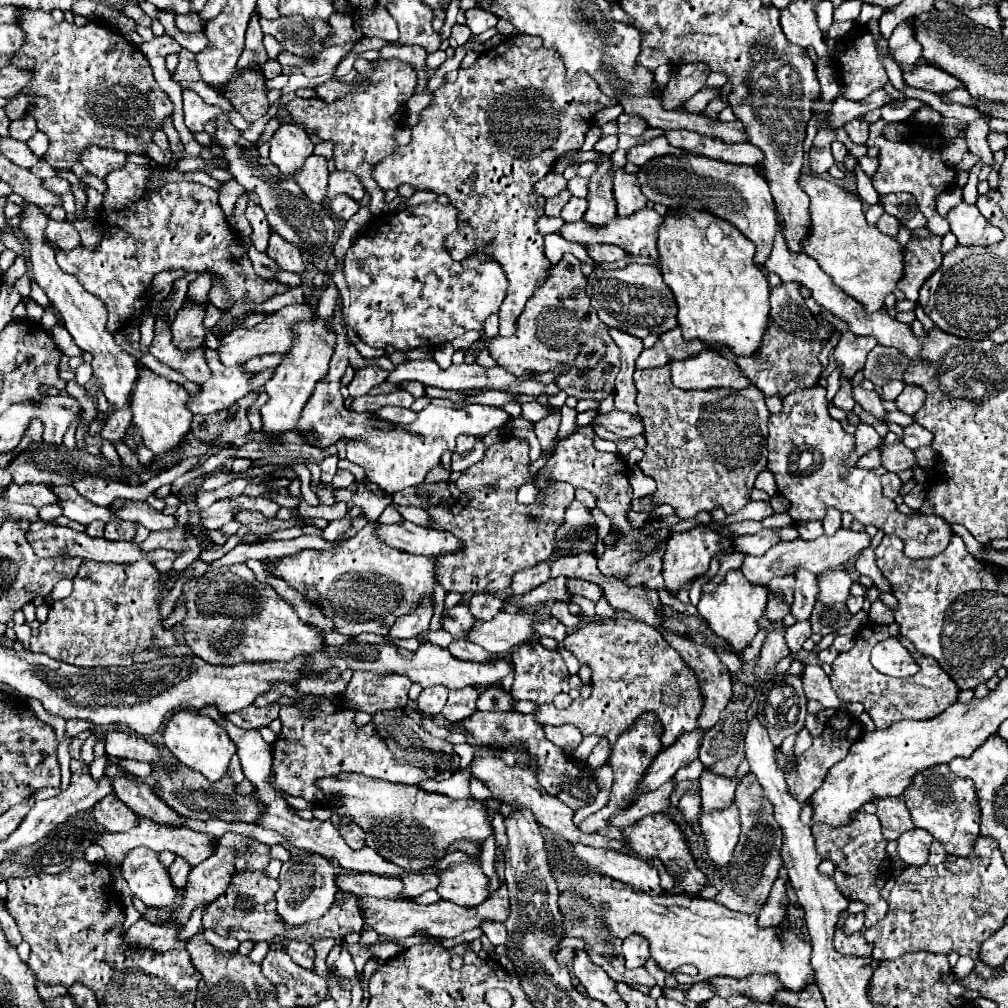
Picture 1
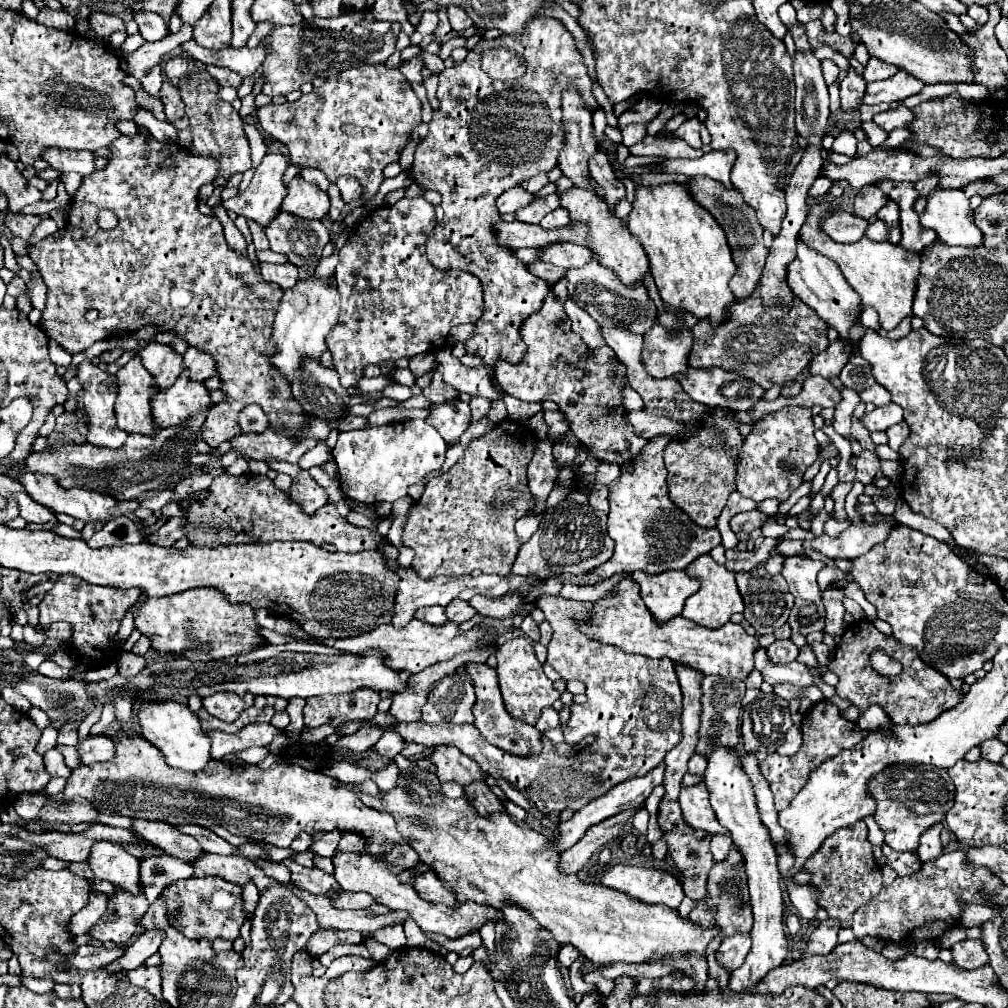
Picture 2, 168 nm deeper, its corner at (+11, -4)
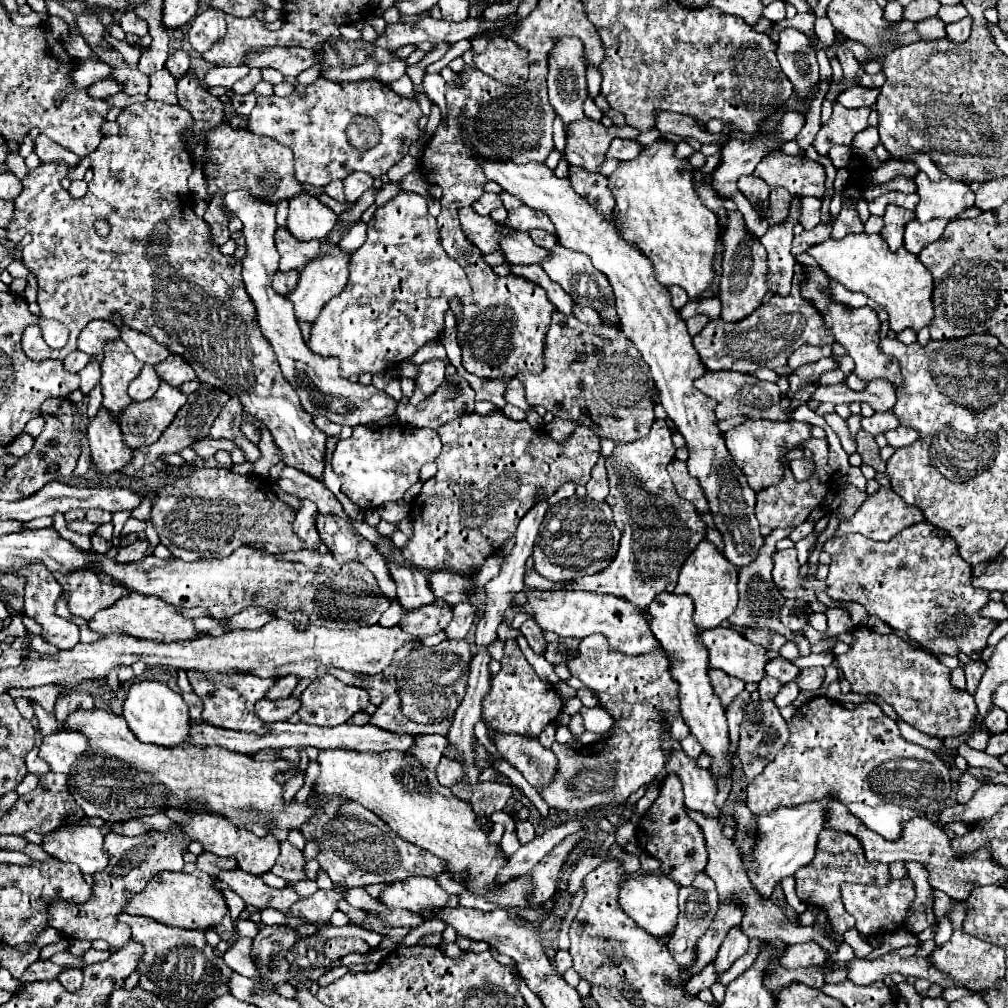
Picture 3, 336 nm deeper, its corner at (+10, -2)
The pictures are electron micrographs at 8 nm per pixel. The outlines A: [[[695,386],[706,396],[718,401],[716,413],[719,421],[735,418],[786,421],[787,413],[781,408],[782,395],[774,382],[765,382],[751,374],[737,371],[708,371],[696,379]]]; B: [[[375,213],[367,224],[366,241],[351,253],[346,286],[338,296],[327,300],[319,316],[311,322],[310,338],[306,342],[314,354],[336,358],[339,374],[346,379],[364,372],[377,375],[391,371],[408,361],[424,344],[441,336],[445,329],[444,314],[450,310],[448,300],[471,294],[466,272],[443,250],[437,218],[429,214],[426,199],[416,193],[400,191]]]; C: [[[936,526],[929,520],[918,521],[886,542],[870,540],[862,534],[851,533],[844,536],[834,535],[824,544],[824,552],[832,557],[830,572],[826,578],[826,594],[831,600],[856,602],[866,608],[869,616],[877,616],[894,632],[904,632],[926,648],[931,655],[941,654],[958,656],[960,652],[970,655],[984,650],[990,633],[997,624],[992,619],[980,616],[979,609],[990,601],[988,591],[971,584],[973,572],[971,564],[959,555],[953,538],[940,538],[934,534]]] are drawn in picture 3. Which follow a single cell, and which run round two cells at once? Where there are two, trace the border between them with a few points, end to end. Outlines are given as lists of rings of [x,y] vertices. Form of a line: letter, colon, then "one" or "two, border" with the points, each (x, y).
A: one
B: one
C: one

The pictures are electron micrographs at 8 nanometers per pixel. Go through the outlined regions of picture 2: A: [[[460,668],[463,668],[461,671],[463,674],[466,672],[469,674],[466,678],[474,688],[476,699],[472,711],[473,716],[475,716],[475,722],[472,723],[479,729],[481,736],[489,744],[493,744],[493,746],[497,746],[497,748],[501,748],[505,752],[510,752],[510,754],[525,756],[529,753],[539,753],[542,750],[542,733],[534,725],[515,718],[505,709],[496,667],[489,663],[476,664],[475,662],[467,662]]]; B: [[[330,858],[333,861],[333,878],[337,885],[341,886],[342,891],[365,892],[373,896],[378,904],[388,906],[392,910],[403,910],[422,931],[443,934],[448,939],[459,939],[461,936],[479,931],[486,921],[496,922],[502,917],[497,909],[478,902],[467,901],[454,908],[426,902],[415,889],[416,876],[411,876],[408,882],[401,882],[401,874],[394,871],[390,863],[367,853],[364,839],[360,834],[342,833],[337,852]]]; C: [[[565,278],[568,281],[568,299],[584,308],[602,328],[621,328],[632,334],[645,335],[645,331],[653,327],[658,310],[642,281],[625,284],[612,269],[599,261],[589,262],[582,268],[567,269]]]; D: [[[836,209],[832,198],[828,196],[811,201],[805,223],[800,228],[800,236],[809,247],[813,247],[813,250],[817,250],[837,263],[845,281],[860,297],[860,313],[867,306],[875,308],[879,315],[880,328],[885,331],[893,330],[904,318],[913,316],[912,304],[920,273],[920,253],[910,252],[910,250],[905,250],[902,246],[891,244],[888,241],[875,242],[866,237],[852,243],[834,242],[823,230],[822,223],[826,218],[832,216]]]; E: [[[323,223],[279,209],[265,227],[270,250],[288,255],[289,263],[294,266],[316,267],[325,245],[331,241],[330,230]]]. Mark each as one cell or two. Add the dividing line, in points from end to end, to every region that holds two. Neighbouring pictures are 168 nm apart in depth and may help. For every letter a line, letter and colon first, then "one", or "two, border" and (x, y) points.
A: one
B: two, border (337, 852), (352, 852), (366, 852)
C: one
D: one
E: one

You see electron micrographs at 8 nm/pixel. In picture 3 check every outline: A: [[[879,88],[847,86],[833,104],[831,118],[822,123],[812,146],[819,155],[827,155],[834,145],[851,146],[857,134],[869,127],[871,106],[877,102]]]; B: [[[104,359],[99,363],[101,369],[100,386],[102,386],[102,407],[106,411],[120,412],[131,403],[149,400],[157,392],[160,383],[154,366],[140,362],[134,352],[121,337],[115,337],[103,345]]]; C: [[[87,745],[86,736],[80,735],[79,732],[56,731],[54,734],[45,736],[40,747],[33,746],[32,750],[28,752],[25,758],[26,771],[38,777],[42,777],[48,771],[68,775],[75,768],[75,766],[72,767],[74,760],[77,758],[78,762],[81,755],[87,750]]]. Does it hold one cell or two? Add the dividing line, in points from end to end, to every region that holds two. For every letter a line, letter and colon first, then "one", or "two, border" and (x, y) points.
A: two, border (836, 103), (843, 107), (851, 108), (869, 107)
B: two, border (145, 365), (127, 386), (126, 394), (131, 402)
C: two, border (39, 747), (37, 755), (50, 770)

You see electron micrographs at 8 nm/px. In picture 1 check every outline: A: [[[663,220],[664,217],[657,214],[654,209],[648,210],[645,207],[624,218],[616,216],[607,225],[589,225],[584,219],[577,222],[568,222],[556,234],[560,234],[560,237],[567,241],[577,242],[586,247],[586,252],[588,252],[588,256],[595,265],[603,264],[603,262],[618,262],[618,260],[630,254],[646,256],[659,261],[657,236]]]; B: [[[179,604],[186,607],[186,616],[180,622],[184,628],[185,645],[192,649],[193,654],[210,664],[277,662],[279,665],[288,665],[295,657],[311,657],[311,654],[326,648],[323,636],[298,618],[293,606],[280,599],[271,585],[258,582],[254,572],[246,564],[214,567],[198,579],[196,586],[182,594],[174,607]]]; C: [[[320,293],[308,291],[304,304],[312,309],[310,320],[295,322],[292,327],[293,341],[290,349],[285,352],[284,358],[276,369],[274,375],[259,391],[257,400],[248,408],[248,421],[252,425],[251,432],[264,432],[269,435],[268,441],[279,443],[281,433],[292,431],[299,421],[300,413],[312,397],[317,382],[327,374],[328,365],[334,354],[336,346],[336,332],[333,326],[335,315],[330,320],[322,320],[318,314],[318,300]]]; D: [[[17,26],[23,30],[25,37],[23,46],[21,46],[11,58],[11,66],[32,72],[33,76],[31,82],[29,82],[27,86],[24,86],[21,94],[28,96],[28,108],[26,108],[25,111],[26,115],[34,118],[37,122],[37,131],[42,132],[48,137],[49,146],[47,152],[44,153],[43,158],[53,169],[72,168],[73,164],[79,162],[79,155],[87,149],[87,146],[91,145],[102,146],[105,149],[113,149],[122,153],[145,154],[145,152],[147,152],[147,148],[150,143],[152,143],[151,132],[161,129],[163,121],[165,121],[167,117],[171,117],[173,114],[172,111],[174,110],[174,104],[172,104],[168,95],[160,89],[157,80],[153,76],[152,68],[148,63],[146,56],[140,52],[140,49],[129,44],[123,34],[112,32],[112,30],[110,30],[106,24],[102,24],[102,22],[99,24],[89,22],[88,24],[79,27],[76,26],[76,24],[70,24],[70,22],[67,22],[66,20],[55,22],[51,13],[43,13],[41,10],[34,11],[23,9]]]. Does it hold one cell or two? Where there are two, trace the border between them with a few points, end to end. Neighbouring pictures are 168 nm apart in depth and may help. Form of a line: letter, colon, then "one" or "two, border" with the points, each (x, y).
A: two, border (586, 247), (598, 242), (612, 243), (618, 245), (627, 254)
B: one
C: two, border (262, 390), (267, 394), (268, 398), (260, 409), (261, 431)
D: one

